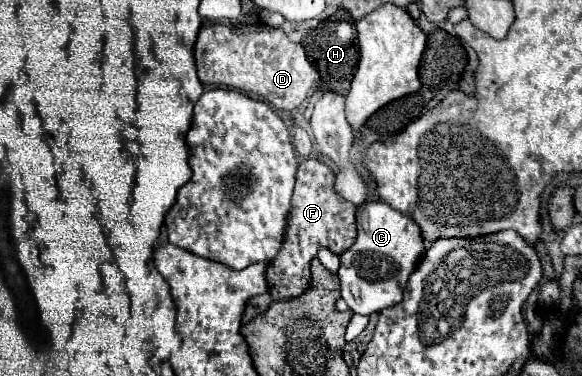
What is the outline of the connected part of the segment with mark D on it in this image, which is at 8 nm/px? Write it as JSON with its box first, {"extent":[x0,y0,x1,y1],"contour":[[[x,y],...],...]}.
{"extent":[195,23,322,122],"contour":[[[223,23],[203,25],[195,43],[195,63],[199,81],[204,85],[203,93],[209,89],[241,91],[255,101],[267,103],[283,122],[286,112],[291,113],[292,122],[300,121],[301,117],[309,119],[315,103],[322,96],[319,73],[307,61],[303,45],[289,41],[281,29],[261,33],[235,33]]]}

